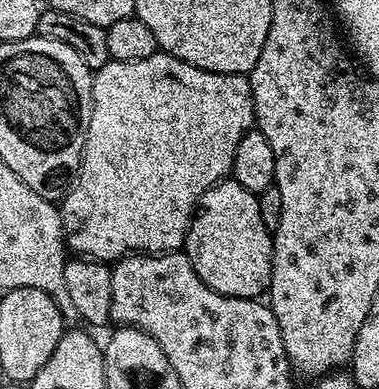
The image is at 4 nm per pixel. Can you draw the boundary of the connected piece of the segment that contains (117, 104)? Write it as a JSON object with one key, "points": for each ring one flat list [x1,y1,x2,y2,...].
{"points":[[156,54,152,58,144,58,140,62,111,60,103,68,97,69,93,73,93,77,92,114,84,138,82,164,78,167,72,183,65,189,60,200,62,230,66,234,66,247,71,253,81,254,91,260,103,262,120,260,127,253,177,252,186,243,186,231,190,229,190,220,198,207,198,201,212,185,219,184,221,180,227,179,233,173,236,146,240,146,240,138,244,138,244,134,255,127,249,79,245,75,237,76,236,74,200,70,188,62,177,60,175,56,165,54]]}

